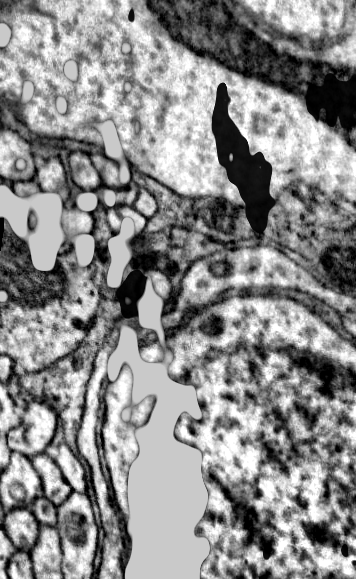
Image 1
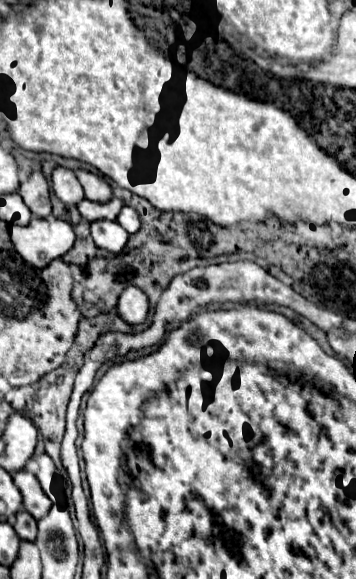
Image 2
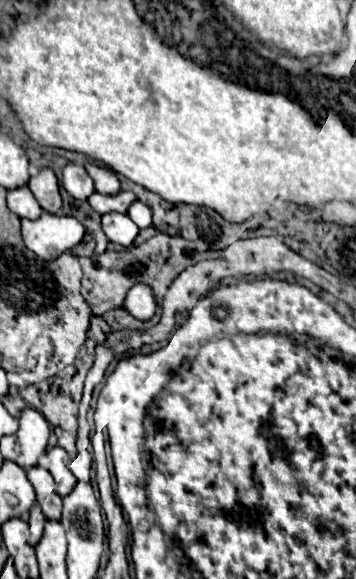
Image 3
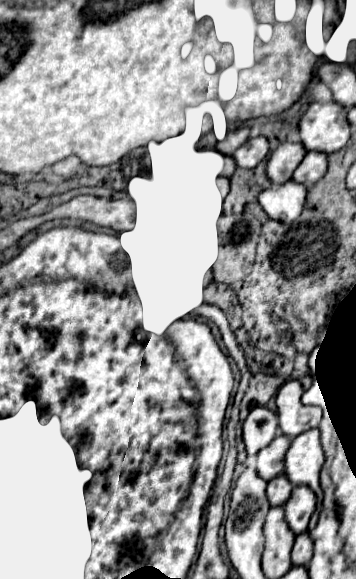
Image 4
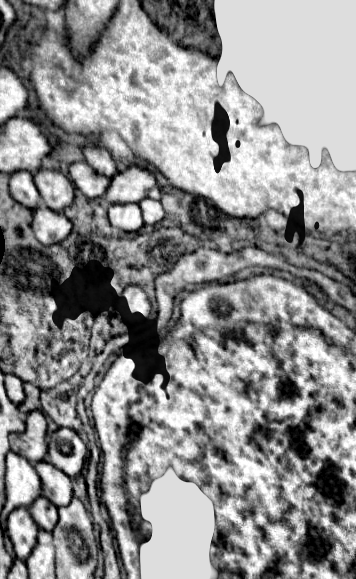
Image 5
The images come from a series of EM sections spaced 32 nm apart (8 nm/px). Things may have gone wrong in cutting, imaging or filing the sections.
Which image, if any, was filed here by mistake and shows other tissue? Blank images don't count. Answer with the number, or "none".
none

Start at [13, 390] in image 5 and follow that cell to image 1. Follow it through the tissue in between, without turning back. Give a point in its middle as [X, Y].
[2, 366]

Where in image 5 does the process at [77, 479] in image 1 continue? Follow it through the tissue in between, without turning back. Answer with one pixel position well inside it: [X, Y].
[66, 450]

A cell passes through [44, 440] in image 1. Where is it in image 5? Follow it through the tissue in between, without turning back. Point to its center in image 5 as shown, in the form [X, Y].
[32, 444]

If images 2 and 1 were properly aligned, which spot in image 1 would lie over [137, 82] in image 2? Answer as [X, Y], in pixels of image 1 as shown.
[152, 67]

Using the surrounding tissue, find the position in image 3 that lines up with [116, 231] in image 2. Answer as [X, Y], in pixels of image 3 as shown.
[127, 224]

